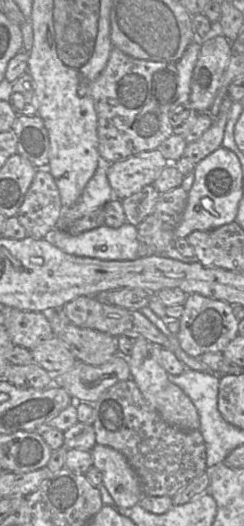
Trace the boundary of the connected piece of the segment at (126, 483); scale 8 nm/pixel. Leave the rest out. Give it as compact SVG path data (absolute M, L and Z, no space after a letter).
M95 444L91 450L93 467L102 474L102 484L119 508L131 508L143 497L139 477L117 450Z

